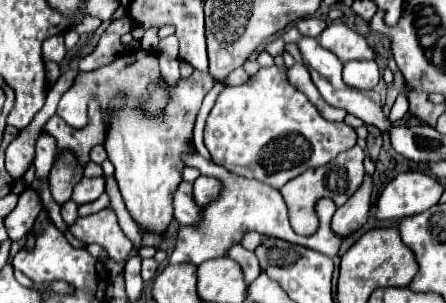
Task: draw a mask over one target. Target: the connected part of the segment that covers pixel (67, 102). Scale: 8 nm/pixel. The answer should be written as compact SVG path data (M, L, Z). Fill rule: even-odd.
M124 51L118 59L114 59L108 65L102 65L94 71L80 71L74 79L74 85L62 95L60 103L58 103L58 115L76 129L86 127L88 123L88 103L92 97L98 99L100 107L102 107L102 123L104 129L110 125L110 101L114 99L114 95L126 91L126 95L140 99L140 107L146 115L152 117L162 117L164 107L168 103L168 91L166 91L166 83L162 81L162 73L160 73L160 65L158 65L158 57L156 55L130 55L128 51ZM148 83L156 83L156 89L152 93L146 91Z

